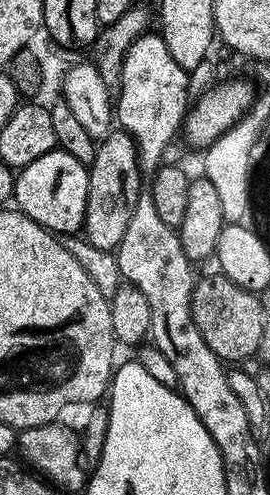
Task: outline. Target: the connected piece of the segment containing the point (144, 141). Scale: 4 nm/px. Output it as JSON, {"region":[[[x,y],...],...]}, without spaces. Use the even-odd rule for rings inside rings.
{"region":[[[148,31],[129,47],[125,55],[125,67],[121,75],[121,87],[117,91],[117,125],[135,141],[135,151],[139,154],[139,168],[144,174],[154,174],[164,164],[165,151],[180,136],[183,121],[187,118],[189,108],[189,73],[182,69],[169,55],[165,39],[158,32]]]}

